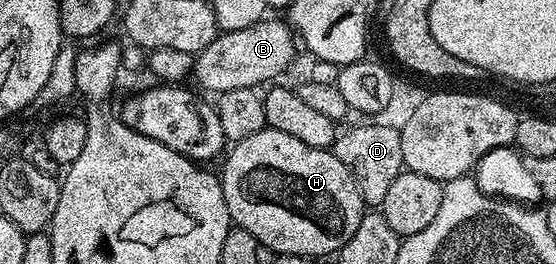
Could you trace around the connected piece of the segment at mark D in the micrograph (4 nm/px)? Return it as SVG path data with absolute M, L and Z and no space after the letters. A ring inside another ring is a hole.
M364 122L368 124L356 124L339 133L336 143L332 145L331 152L350 170L358 190L362 194L365 205L369 209L379 209L381 202L386 198L394 178L405 171L402 158L402 138L400 128L392 124L372 124L376 122Z

